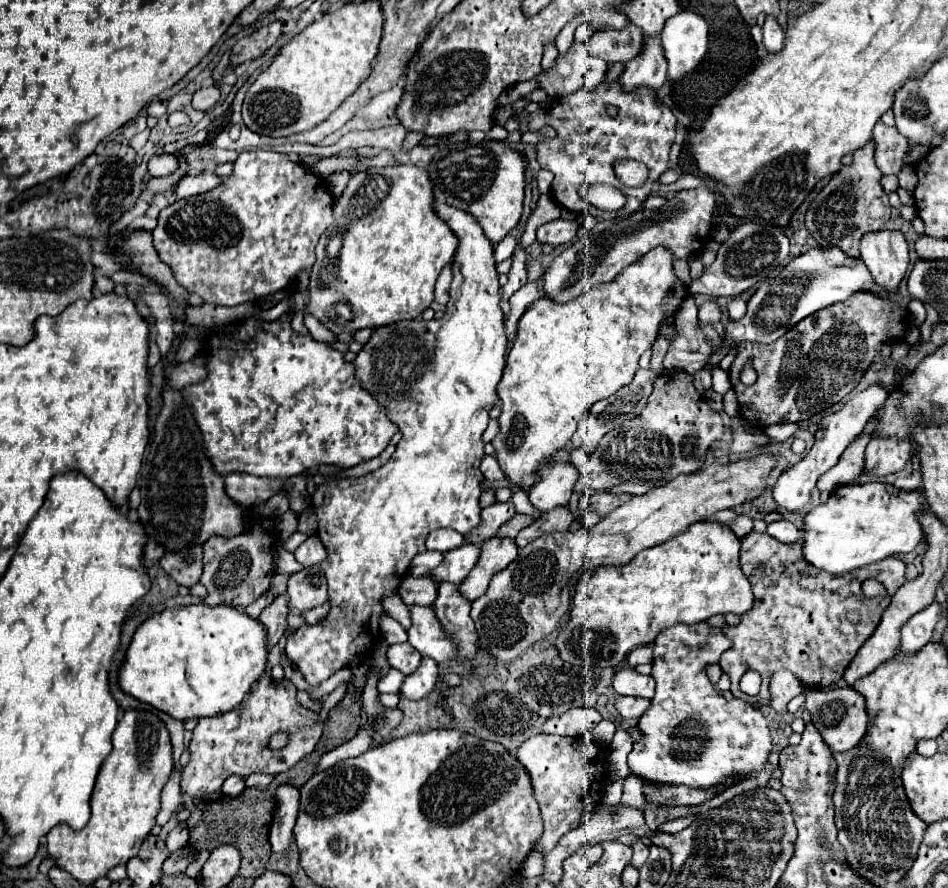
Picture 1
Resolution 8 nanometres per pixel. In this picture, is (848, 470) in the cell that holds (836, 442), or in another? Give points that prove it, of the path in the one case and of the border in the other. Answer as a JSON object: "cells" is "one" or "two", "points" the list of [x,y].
{"cells":"two","points":[[816,486],[819,478],[837,464],[841,454],[858,438],[868,423]]}

